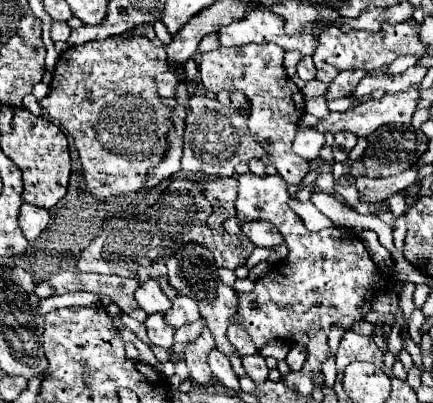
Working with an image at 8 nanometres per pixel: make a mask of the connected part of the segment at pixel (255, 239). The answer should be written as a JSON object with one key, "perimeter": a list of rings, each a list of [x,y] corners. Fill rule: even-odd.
{"perimeter":[[[266,221],[246,222],[241,229],[257,247],[277,247],[284,244],[284,239],[278,229]]]}

